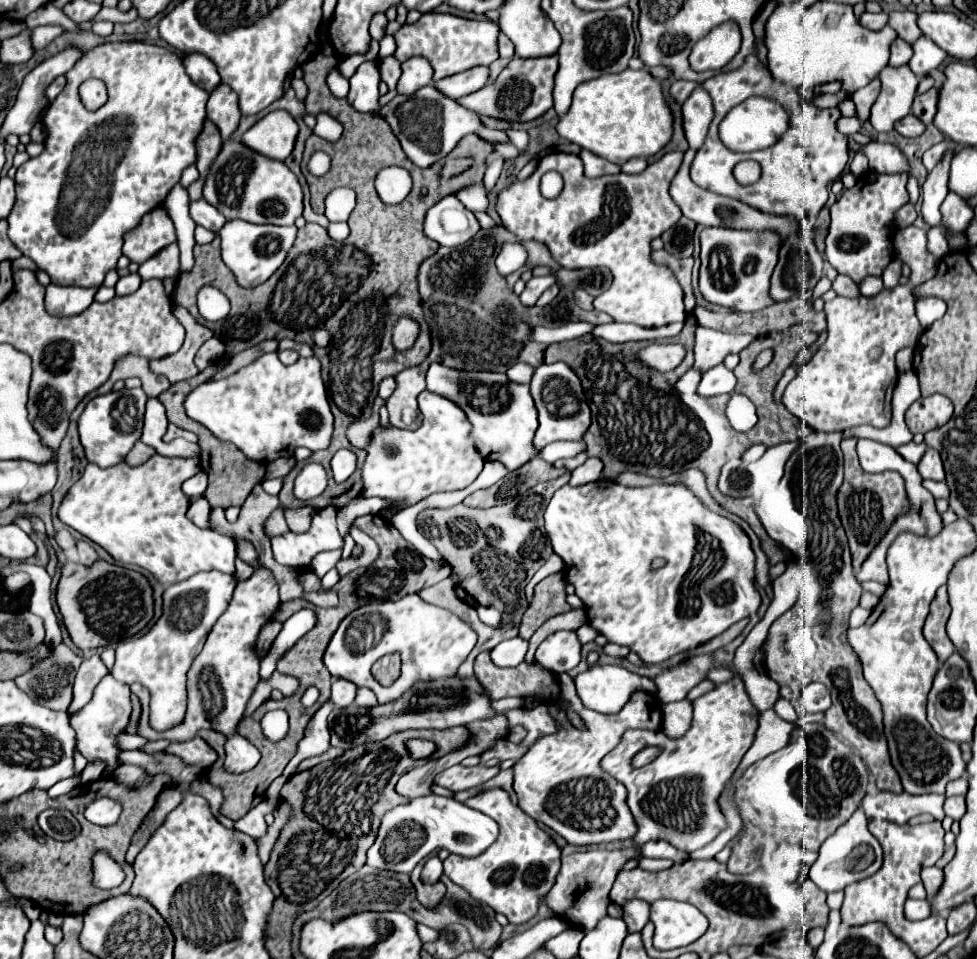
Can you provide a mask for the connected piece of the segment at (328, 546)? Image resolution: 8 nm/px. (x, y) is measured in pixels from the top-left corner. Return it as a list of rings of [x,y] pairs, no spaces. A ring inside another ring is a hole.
[[[327,506],[317,510],[313,516],[313,524],[303,534],[287,532],[283,536],[273,538],[273,556],[281,564],[309,564],[315,554],[321,550],[335,550],[343,546],[343,540],[337,532],[335,524],[337,510]]]

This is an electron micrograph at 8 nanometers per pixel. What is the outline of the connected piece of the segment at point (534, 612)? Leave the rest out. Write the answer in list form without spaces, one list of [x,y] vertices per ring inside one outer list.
[[[557,572],[537,584],[533,604],[527,608],[521,620],[521,638],[529,640],[545,620],[571,610],[571,606],[565,602],[565,584],[563,572]]]

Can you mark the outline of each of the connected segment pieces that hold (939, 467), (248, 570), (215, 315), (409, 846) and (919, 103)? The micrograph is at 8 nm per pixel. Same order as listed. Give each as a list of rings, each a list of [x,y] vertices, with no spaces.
[[[927,448],[923,458],[917,464],[917,470],[923,478],[931,478],[931,480],[945,480],[945,472],[943,472],[943,464],[941,464],[941,456],[939,452],[935,452],[933,448]]]
[[[236,555],[235,568],[236,570],[233,576],[235,576],[235,580],[237,580],[237,582],[243,582],[243,580],[251,578],[251,574],[255,572],[255,568],[243,562],[238,555]]]
[[[205,286],[199,290],[199,314],[207,322],[217,322],[223,320],[229,314],[229,300],[213,286]]]
[[[435,794],[413,798],[407,804],[389,810],[379,826],[377,838],[367,852],[367,864],[379,870],[409,874],[425,856],[437,848],[445,848],[451,854],[473,858],[483,854],[499,836],[499,826],[493,818],[467,808],[453,798],[441,798]]]
[[[933,86],[925,94],[919,94],[913,102],[911,112],[915,116],[919,116],[919,120],[923,120],[925,128],[927,128],[927,124],[933,124],[933,116],[935,116],[935,108],[937,108],[937,92],[939,92],[939,88]]]

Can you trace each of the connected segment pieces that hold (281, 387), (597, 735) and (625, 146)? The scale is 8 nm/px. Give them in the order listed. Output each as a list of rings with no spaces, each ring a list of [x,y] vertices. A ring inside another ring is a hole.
[[[275,352],[263,354],[259,360],[241,368],[241,372],[235,372],[223,380],[205,382],[191,390],[191,394],[185,396],[183,408],[191,420],[205,426],[219,440],[235,444],[249,460],[255,462],[271,462],[279,456],[291,456],[297,446],[309,448],[311,452],[325,450],[333,434],[333,414],[329,410],[327,390],[321,378],[321,364],[315,356],[299,358],[295,364],[285,366],[279,362]]]
[[[561,674],[559,682],[561,698],[557,704],[549,704],[549,712],[553,720],[557,720],[559,730],[555,734],[541,736],[513,766],[513,788],[519,798],[519,808],[555,830],[569,844],[583,846],[627,840],[637,830],[627,806],[627,788],[603,772],[601,758],[619,744],[623,732],[629,728],[659,730],[661,702],[649,692],[635,692],[625,708],[621,708],[617,714],[599,714],[581,704],[575,692],[575,684],[567,674]],[[569,712],[581,716],[585,724],[583,730],[569,722]]]
[[[645,68],[643,70],[623,70],[617,74],[607,74],[607,76],[599,76],[591,82],[583,82],[579,84],[579,88],[573,92],[573,102],[571,108],[559,116],[557,122],[557,132],[561,138],[579,144],[581,148],[623,166],[629,158],[649,158],[653,154],[657,154],[669,140],[673,134],[673,116],[671,110],[667,108],[667,102],[663,98],[661,92],[661,84],[657,78],[653,78]]]

